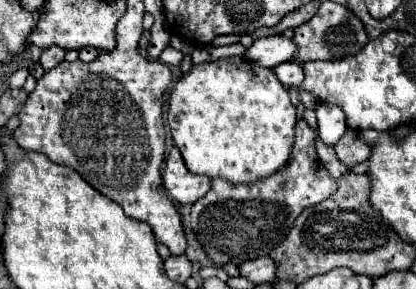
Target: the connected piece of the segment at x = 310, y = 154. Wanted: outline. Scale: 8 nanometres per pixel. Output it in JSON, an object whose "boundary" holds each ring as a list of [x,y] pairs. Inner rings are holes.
{"boundary":[[[300,119],[292,159],[284,169],[252,185],[230,185],[224,179],[214,179],[210,191],[192,205],[192,229],[212,263],[242,265],[244,261],[268,255],[286,239],[296,217],[306,207],[324,201],[336,191],[336,181],[330,179],[316,155],[314,139],[316,133]]]}

